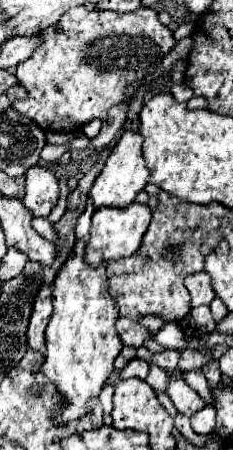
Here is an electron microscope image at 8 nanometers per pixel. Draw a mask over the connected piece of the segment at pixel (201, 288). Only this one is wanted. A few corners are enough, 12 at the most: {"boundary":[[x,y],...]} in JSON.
{"boundary":[[201,270],[185,278],[191,306],[211,304],[211,276]]}

